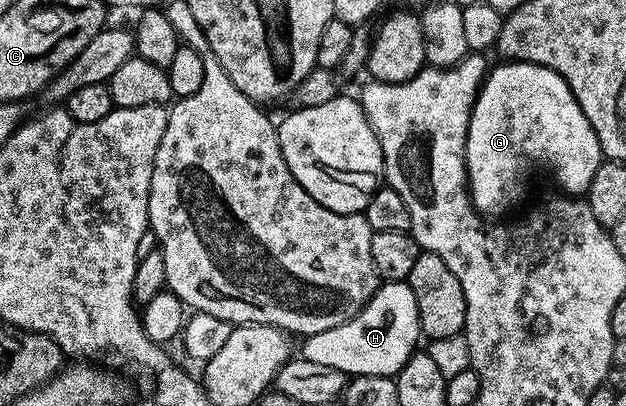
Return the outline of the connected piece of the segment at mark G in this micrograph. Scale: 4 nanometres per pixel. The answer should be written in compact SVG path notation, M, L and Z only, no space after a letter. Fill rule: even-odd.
M506 61L489 70L486 74L486 80L482 82L482 88L478 90L478 97L472 107L472 115L468 123L468 135L466 136L466 184L470 187L470 202L479 213L490 219L498 219L501 213L506 213L522 197L522 192L526 189L526 180L529 179L530 173L537 169L543 169L546 173L554 176L554 181L559 185L561 192L566 195L585 194L586 188L592 183L592 175L596 175L596 167L600 167L604 160L604 154L600 143L596 139L596 131L588 123L584 111L580 111L580 103L572 95L568 83L556 71L552 71L543 65L533 65L531 61Z

